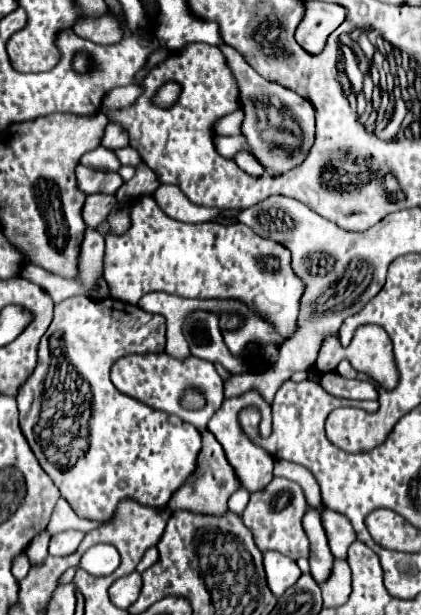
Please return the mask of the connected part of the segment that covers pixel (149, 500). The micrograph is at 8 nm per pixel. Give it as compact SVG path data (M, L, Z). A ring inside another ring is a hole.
M71 297L55 305L53 321L37 349L37 367L17 393L19 427L43 471L75 507L79 517L107 521L123 499L133 499L143 507L165 509L171 495L183 487L197 469L197 455L201 451L199 431L175 415L155 411L141 401L119 393L109 379L111 365L117 359L131 353L159 351L165 351L163 315L145 313L137 305L109 297ZM35 405L41 409L41 419L35 419Z

